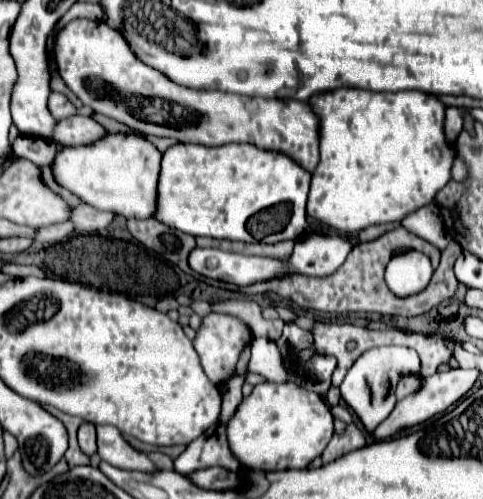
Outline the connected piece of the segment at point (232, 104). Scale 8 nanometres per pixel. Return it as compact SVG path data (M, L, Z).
M75 19L67 23L57 35L55 57L59 75L85 107L139 133L173 137L179 143L209 147L225 143L253 143L261 149L289 155L307 171L313 171L319 163L319 119L305 101L243 97L223 91L195 91L181 87L137 59L125 37L105 21Z

